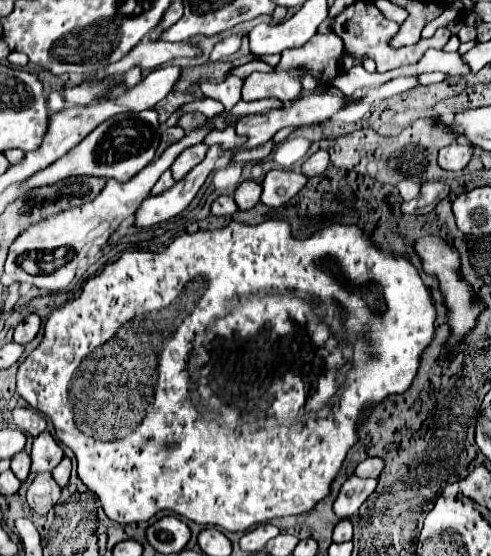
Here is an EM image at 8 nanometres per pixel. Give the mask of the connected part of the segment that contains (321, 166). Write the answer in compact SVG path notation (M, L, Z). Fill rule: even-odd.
M319 150L319 152L311 154L311 156L303 162L301 172L303 172L307 178L313 178L313 176L323 174L325 168L327 168L327 164L329 164L329 154L327 154L325 150Z

